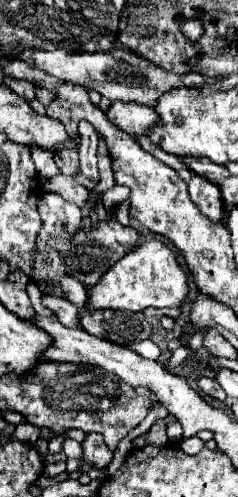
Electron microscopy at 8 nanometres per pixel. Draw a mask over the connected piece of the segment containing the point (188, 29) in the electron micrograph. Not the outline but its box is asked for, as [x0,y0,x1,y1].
[181,19,203,41]

